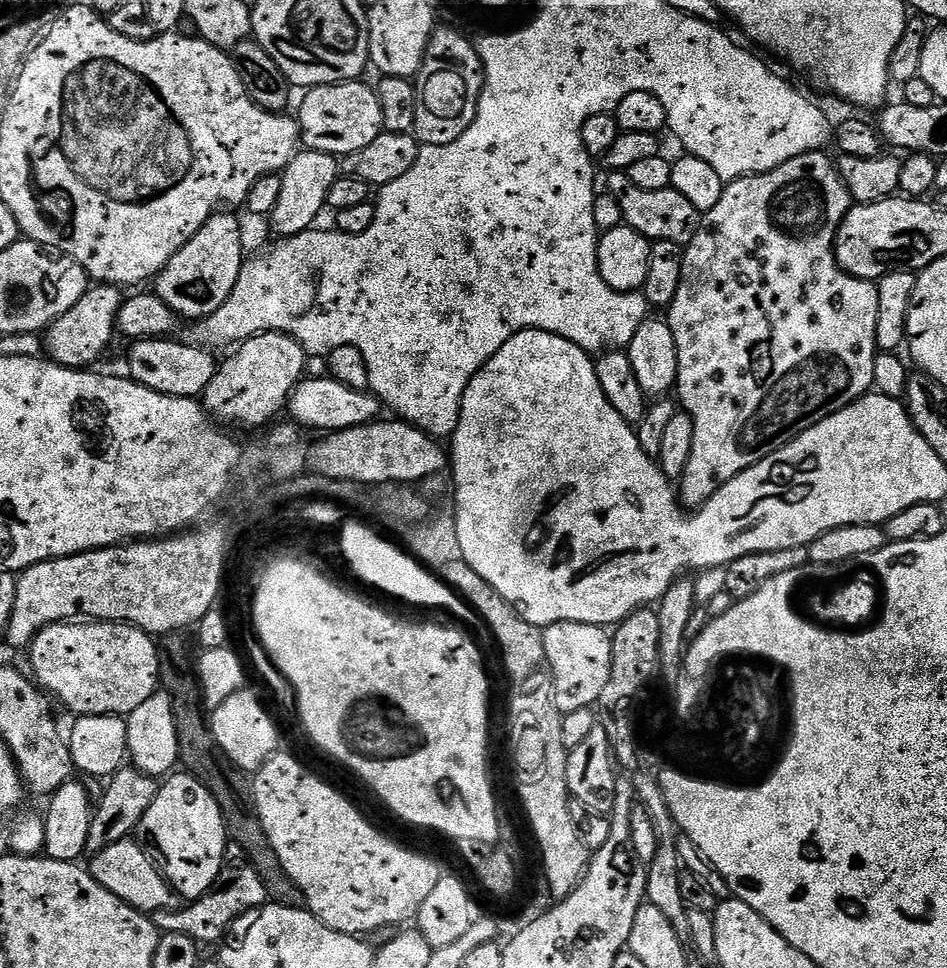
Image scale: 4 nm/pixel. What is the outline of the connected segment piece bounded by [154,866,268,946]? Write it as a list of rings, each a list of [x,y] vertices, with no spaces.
[[[251,866],[244,868],[225,867],[223,872],[218,874],[218,878],[212,884],[212,889],[202,898],[191,901],[188,908],[177,907],[175,910],[165,910],[155,913],[154,919],[157,928],[161,933],[173,932],[174,934],[186,934],[194,938],[201,945],[207,946],[215,940],[223,941],[225,939],[224,931],[235,922],[239,916],[255,913],[257,910],[265,907],[268,895],[262,886],[262,878]]]

